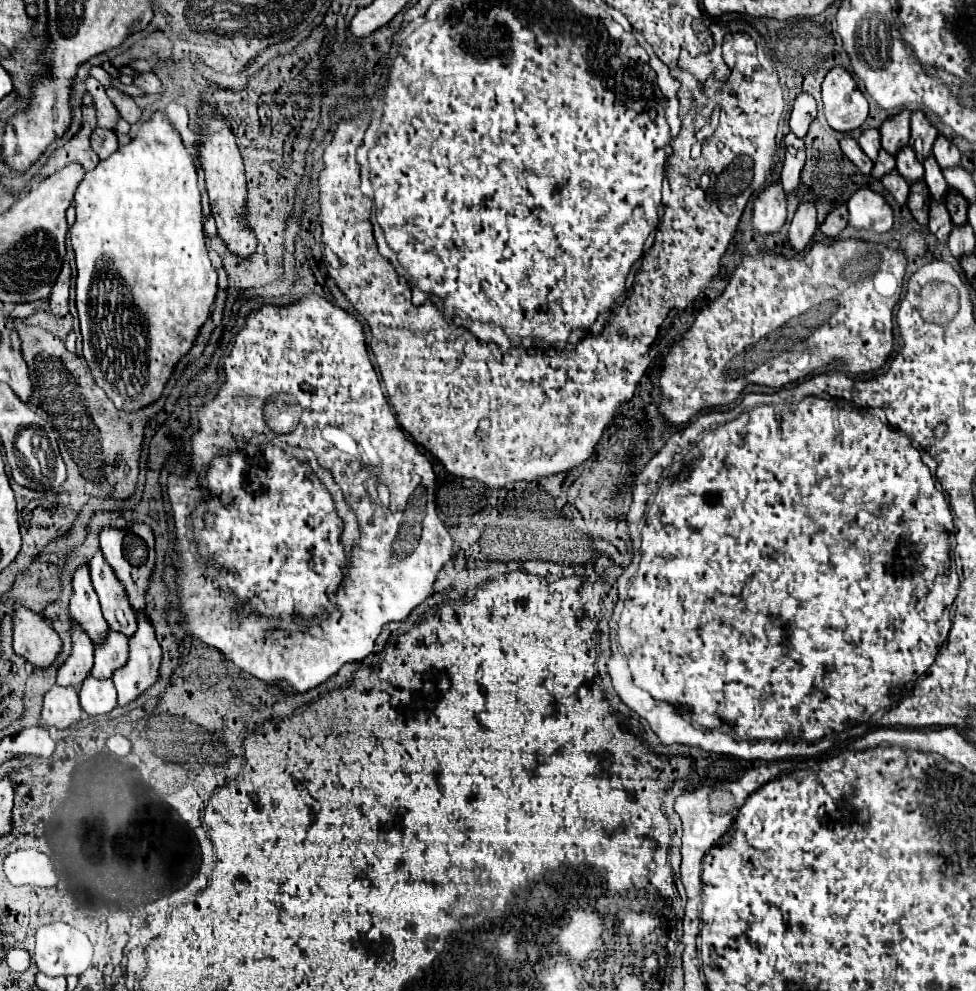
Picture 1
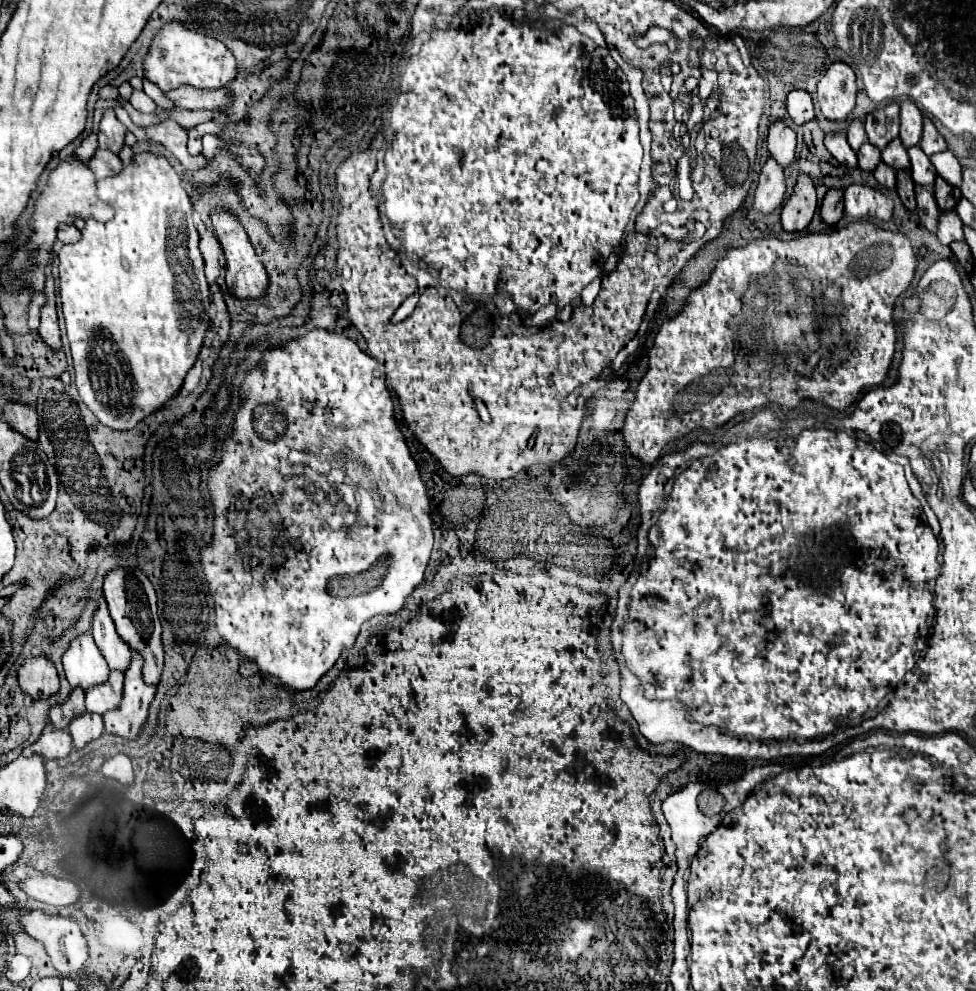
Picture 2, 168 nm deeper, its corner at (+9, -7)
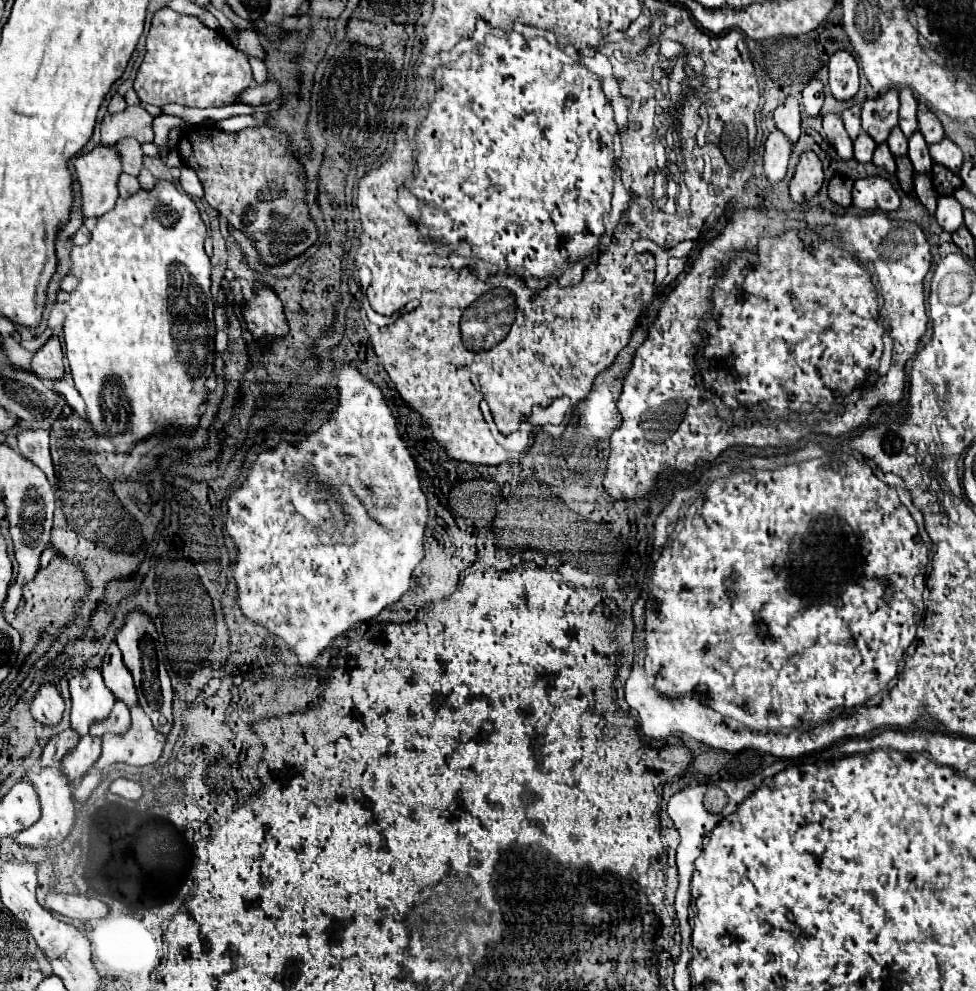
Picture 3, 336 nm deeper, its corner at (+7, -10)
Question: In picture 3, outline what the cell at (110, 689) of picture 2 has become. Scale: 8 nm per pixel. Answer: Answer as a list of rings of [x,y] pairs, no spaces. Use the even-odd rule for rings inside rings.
[[[115,702],[115,708],[111,712],[111,716],[107,720],[103,720],[103,724],[97,724],[89,734],[91,736],[99,736],[103,738],[105,734],[125,734],[131,726],[131,716],[127,712],[127,708],[123,708],[123,704]]]

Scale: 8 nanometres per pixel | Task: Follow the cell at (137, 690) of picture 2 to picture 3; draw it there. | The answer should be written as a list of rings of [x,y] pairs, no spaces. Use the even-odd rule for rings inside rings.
[[[137,706],[131,710],[131,728],[127,732],[127,736],[107,736],[103,738],[103,754],[101,758],[93,764],[93,768],[87,772],[87,776],[83,776],[79,788],[73,790],[73,800],[77,804],[85,804],[91,796],[91,792],[101,784],[101,778],[105,774],[105,770],[113,764],[131,764],[131,766],[149,766],[155,764],[163,752],[165,746],[165,738],[159,736],[159,732],[155,732],[155,728],[151,728],[151,720],[147,720],[147,714]]]

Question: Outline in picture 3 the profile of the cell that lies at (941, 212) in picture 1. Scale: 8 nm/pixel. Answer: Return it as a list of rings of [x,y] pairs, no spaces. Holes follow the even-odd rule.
[[[915,174],[915,192],[917,192],[917,198],[921,200],[921,204],[933,214],[935,206],[937,206],[937,192],[933,188],[929,174]]]

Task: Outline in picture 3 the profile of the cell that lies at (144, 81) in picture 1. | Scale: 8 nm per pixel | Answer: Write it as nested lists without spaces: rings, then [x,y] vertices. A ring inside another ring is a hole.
[[[269,80],[267,84],[261,84],[261,86],[251,86],[247,88],[247,92],[243,92],[243,96],[239,96],[239,102],[243,104],[269,104],[273,102],[281,92],[281,86],[279,82],[275,80]]]

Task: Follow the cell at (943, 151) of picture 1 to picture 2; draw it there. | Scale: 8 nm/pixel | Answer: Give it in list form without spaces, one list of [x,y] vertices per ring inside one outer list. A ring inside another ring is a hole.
[[[925,119],[925,123],[923,123],[923,137],[921,137],[921,145],[919,145],[923,151],[925,151],[925,147],[927,147],[927,157],[931,157],[931,155],[935,155],[935,153],[941,153],[941,151],[947,151],[947,143],[945,143],[945,139],[937,133],[937,129],[935,129],[935,125],[929,121],[929,119]]]

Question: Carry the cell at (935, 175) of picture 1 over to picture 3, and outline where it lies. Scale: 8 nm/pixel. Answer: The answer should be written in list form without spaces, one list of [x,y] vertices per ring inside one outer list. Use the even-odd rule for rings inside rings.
[[[917,130],[913,138],[909,138],[909,160],[913,162],[915,170],[917,172],[925,172],[929,174],[931,172],[931,166],[933,166],[933,160],[929,156],[929,146],[927,142],[923,140],[923,134]]]

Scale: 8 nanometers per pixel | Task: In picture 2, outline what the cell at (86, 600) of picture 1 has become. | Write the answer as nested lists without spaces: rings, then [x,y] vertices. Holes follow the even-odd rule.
[[[89,631],[69,643],[63,653],[63,667],[71,687],[89,689],[89,685],[97,685],[109,675],[109,665]]]

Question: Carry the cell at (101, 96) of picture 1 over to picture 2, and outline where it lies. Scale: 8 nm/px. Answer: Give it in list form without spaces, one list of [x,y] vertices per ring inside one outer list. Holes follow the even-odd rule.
[[[105,109],[105,115],[99,123],[99,131],[97,131],[97,139],[99,139],[99,147],[109,149],[113,153],[119,153],[119,149],[123,147],[123,137],[125,137],[127,129],[125,125],[121,125],[115,117],[115,113],[111,109]]]

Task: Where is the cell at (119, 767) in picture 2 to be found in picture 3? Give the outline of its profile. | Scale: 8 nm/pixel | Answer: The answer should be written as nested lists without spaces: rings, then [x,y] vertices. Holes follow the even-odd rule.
[[[117,778],[111,784],[111,792],[125,798],[125,800],[139,800],[143,796],[141,786],[137,782],[133,782],[133,780],[127,780],[127,778]]]

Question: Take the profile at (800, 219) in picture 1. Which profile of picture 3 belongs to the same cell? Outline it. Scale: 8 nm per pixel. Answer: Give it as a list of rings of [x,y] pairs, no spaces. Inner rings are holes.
[[[805,150],[795,166],[795,174],[789,182],[789,192],[793,202],[809,202],[821,188],[825,180],[823,164],[813,150]]]

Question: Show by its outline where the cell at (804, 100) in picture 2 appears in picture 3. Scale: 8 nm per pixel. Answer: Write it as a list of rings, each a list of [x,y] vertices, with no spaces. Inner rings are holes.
[[[811,80],[803,90],[803,106],[809,116],[819,116],[819,110],[823,106],[823,82]]]

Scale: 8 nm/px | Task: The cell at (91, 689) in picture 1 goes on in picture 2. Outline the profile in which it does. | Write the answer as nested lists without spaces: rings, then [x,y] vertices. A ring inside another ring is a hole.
[[[87,711],[75,715],[69,723],[69,733],[73,737],[75,749],[81,749],[91,739],[97,739],[103,733],[103,717],[99,713],[87,713]]]

